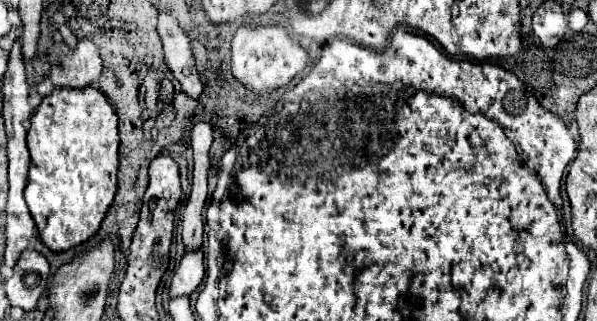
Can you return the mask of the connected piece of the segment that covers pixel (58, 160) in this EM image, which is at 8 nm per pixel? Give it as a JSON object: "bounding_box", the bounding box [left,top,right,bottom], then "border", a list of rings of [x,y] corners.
{"bounding_box":[24,85,118,251],"border":[[[94,85],[82,89],[54,89],[42,97],[40,107],[30,117],[28,129],[28,151],[30,169],[24,197],[32,219],[36,221],[40,239],[52,251],[68,251],[92,237],[110,209],[116,193],[116,171],[118,171],[118,115],[114,103],[102,95]]]}

